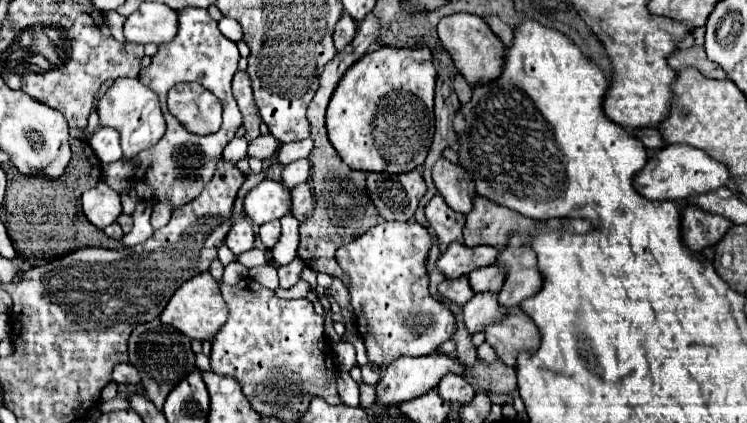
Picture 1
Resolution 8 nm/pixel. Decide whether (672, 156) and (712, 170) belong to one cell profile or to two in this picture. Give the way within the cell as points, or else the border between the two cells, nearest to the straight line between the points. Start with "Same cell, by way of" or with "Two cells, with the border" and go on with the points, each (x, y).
Same cell, by way of (692, 163)

